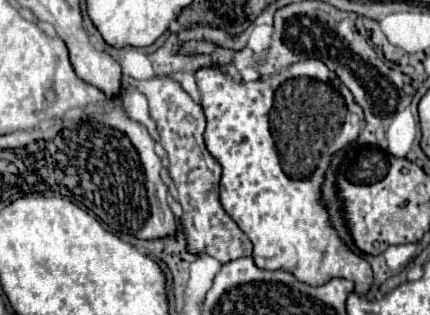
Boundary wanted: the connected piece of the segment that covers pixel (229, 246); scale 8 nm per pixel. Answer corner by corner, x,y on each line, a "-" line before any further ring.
129,75
123,77
123,89
135,85
149,99
149,113
157,121
161,145
165,147
171,167
169,173
179,191
179,203
183,205
183,227
187,235
187,247
191,253
207,253
221,263
249,257
253,251
247,235
237,227
237,223
219,205
219,179
221,165
207,153
203,131
205,117
199,103
195,103
189,93
173,77
153,77
149,81
133,81

